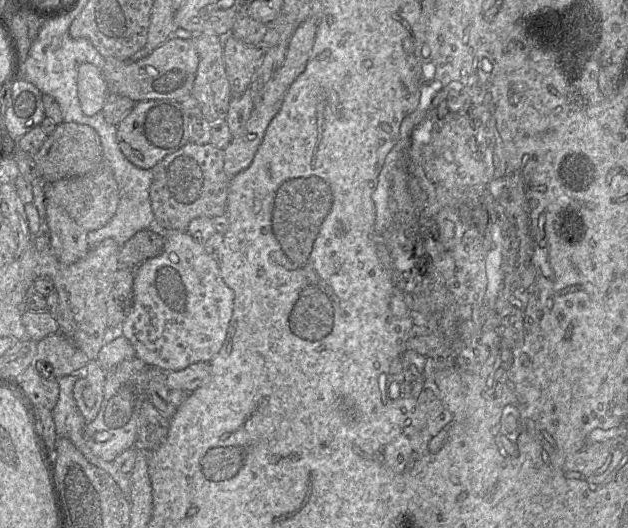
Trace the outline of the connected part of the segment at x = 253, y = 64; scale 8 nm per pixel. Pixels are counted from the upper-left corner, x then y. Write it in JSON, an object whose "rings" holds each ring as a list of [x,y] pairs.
{"rings":[[[232,34],[223,40],[223,61],[230,84],[231,98],[249,89],[254,74],[263,58],[264,49],[250,46]]]}

